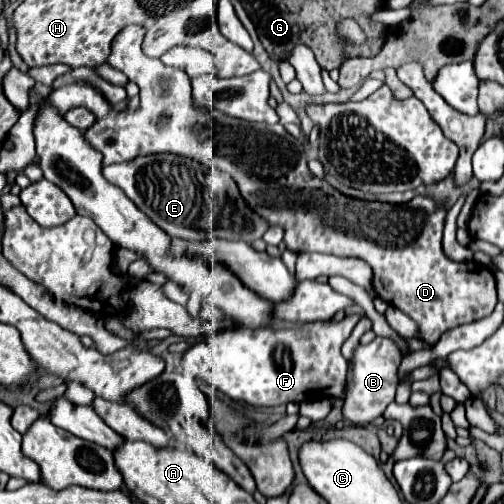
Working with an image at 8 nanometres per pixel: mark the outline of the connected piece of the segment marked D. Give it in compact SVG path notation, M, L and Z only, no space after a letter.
M219 112L205 114L209 124L203 128L207 136L199 142L207 144L205 160L211 162L215 168L229 172L231 178L237 182L239 192L247 206L261 218L267 220L269 226L279 226L285 230L283 242L295 254L301 252L329 252L335 256L353 256L365 260L373 268L373 286L379 298L387 304L395 306L397 310L405 312L409 318L417 322L419 336L427 344L435 344L439 336L451 328L461 324L469 324L489 316L497 304L497 290L495 290L495 276L491 268L475 261L453 262L441 250L441 236L445 226L447 208L443 202L433 200L431 196L417 194L407 204L389 204L389 202L367 202L359 198L345 196L337 188L333 188L327 180L317 178L307 168L305 146L301 140L293 138L281 124L255 124L243 122L237 118L227 118Z

